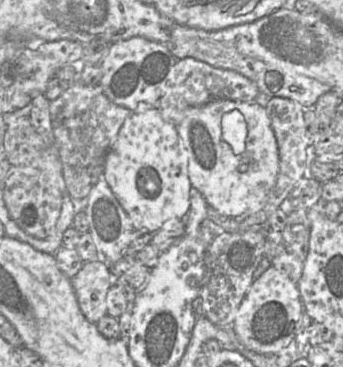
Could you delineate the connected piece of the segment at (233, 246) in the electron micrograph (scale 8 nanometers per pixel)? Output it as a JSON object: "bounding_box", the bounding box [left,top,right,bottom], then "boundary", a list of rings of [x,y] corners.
{"bounding_box":[199,229,268,326],"boundary":[[[268,229],[221,233],[214,237],[208,247],[205,253],[205,276],[199,296],[204,316],[214,325],[232,326],[239,306],[253,282],[253,273],[264,257],[266,231]]]}

